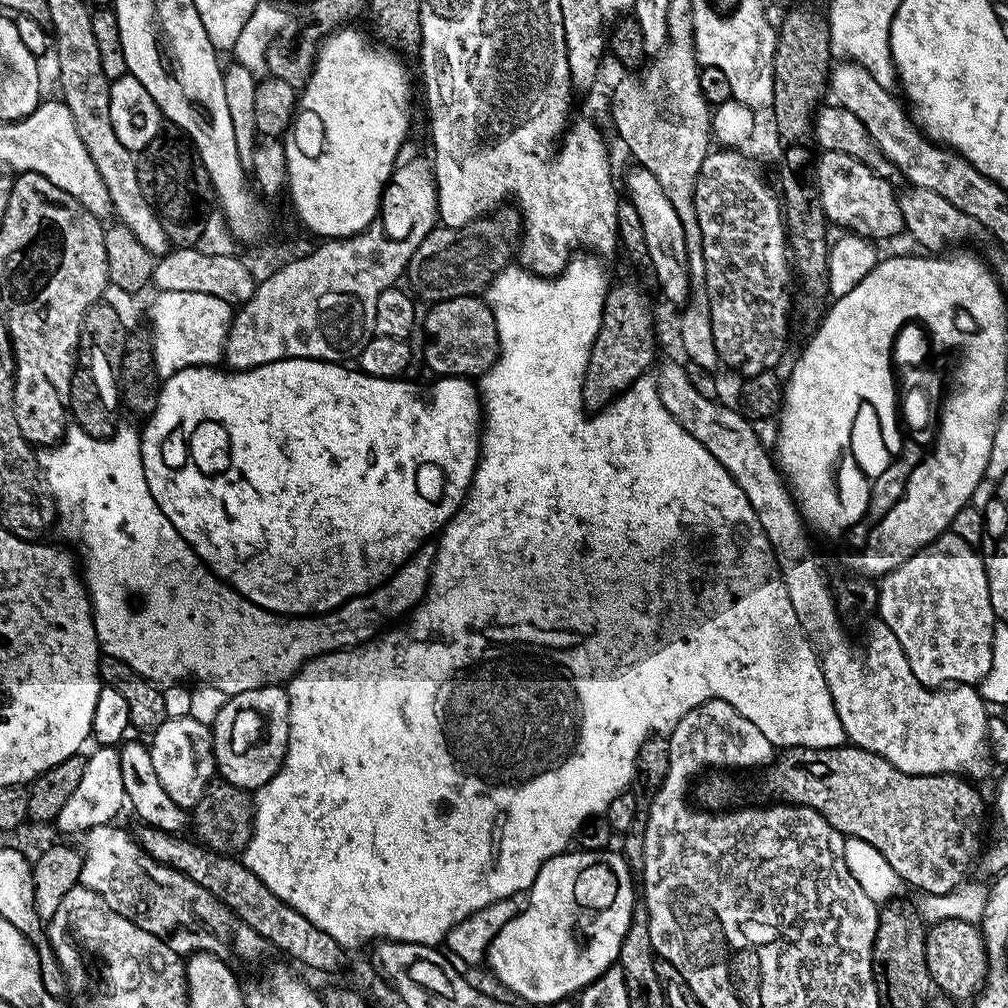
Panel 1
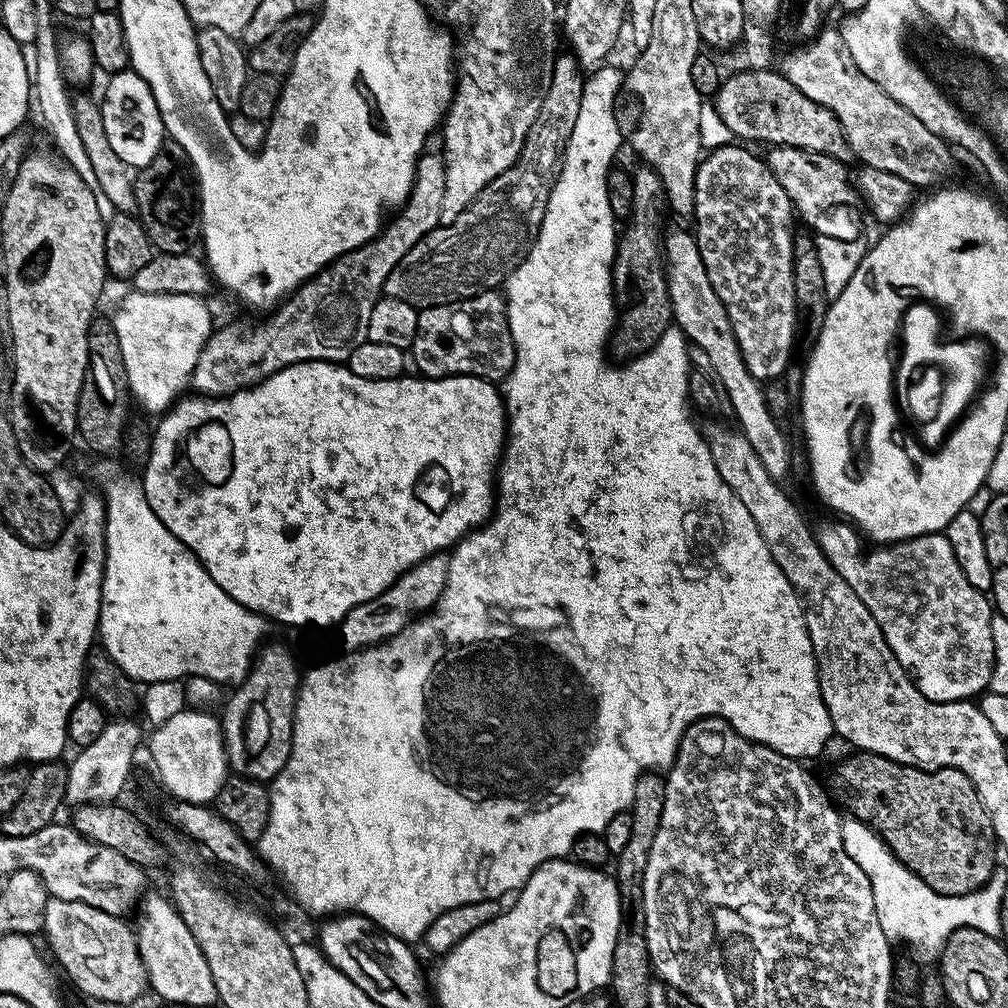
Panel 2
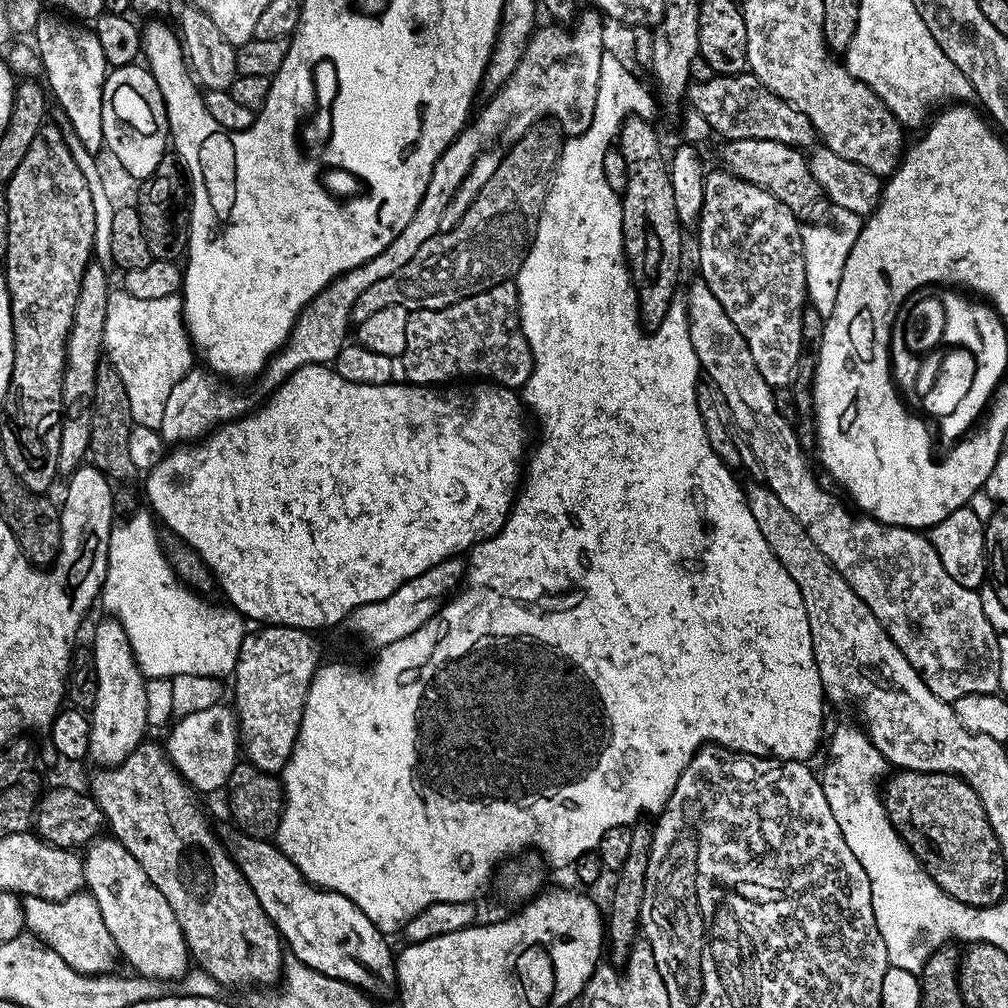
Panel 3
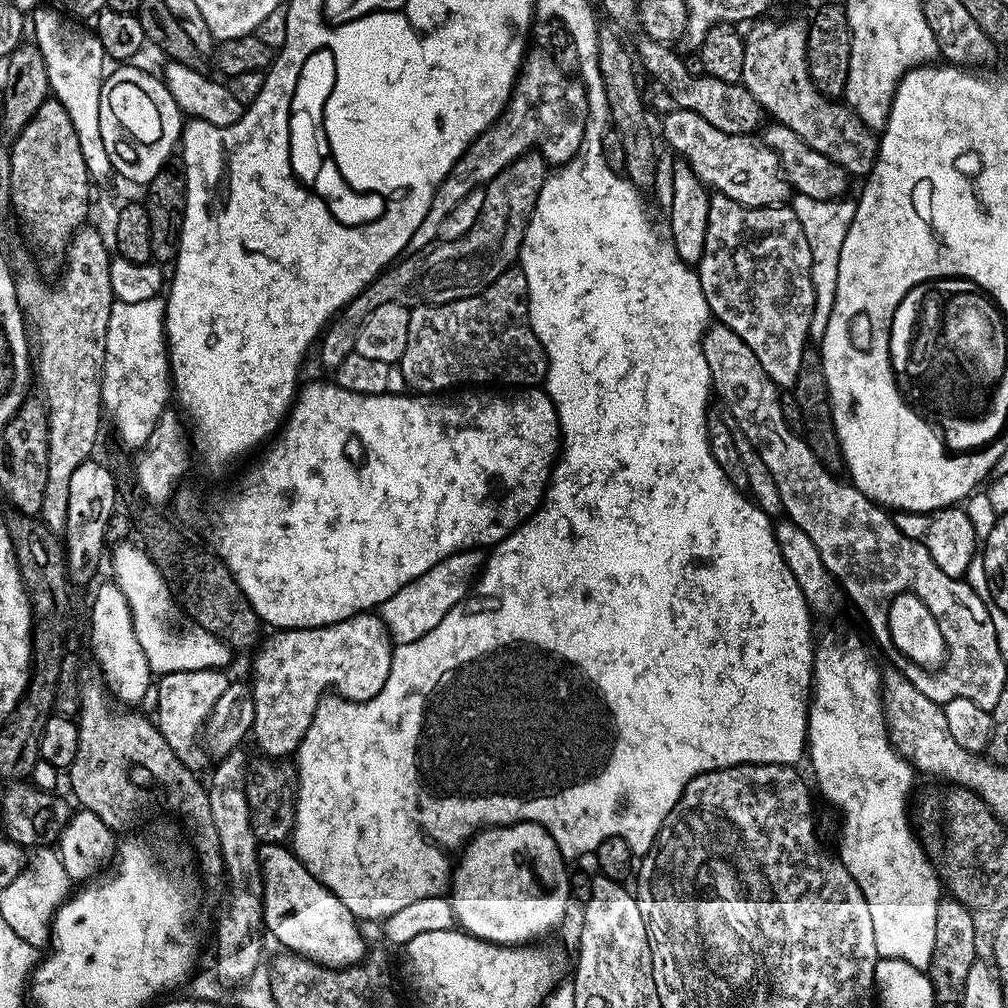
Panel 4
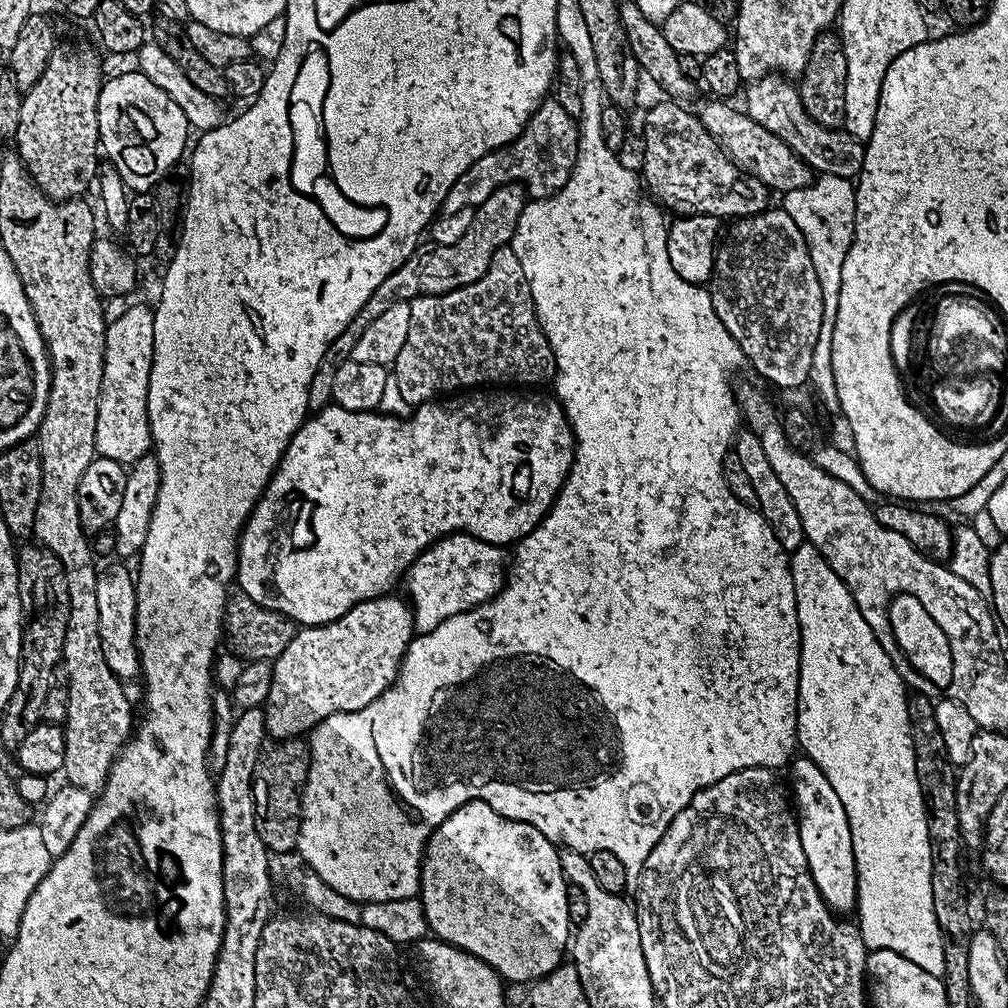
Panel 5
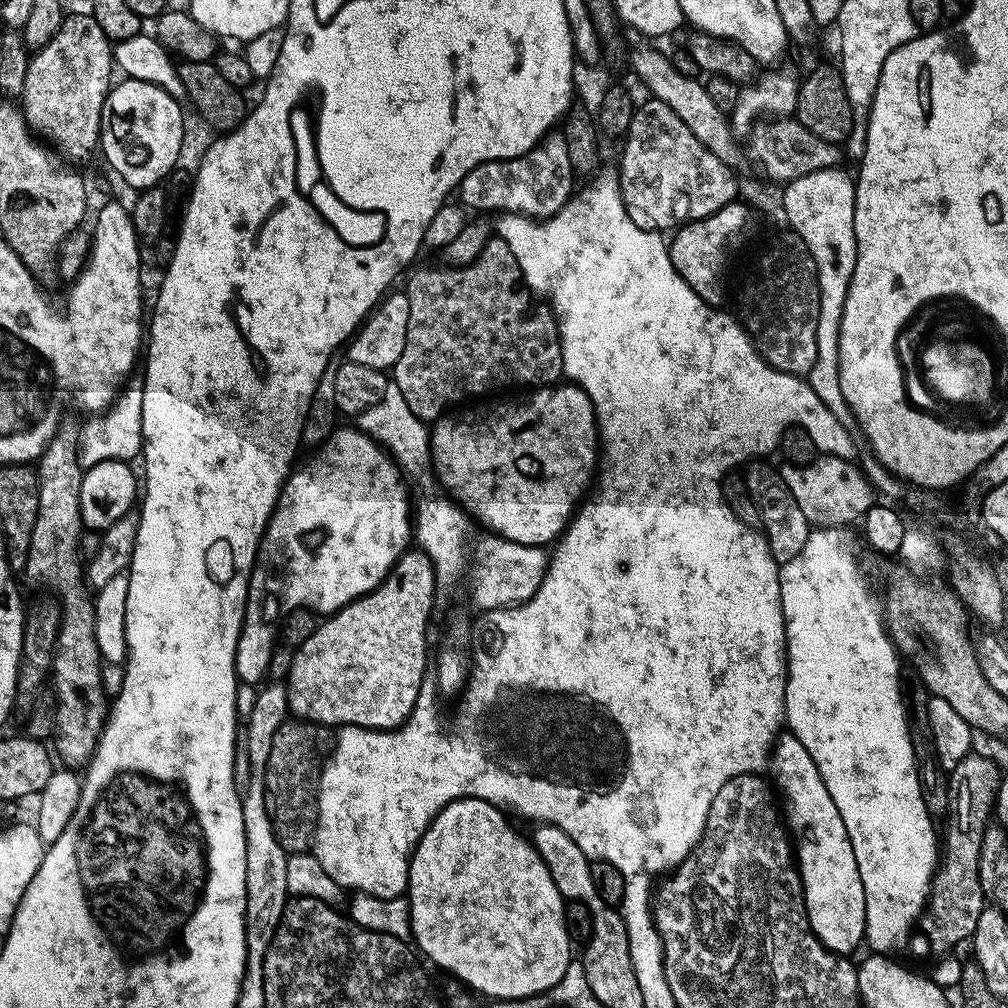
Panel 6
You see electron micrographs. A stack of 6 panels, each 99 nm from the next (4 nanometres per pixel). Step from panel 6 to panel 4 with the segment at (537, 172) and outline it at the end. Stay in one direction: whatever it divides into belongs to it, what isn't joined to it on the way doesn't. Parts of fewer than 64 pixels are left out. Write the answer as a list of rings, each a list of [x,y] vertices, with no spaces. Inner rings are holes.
[[[529,51],[504,113],[465,150],[450,174],[446,174],[442,186],[438,186],[434,194],[434,202],[430,202],[430,210],[426,210],[426,218],[422,218],[422,226],[418,226],[414,238],[410,238],[408,252],[425,251],[437,239],[442,218],[446,218],[466,194],[483,189],[525,152],[539,152],[552,166],[570,162],[582,146],[587,125],[588,95],[583,83],[575,75],[560,72],[547,51]]]

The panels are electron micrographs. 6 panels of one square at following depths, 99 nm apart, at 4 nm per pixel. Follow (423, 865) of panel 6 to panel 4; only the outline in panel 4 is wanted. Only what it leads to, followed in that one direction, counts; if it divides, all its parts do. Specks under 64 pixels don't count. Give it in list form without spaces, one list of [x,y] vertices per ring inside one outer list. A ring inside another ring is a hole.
[[[522,822],[481,828],[462,848],[450,872],[450,899],[455,923],[463,931],[491,944],[528,946],[540,942],[564,920],[570,905],[566,857],[560,853],[554,838],[541,824]]]

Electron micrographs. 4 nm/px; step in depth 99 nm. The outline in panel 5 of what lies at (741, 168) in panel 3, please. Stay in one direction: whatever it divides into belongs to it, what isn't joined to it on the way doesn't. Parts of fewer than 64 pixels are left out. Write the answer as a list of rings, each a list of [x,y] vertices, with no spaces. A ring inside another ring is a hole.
[[[668,98],[661,101],[644,116],[642,180],[647,191],[665,205],[685,204],[688,207],[685,209],[701,216],[739,218],[757,216],[765,211],[770,204],[770,189],[758,177],[740,169],[726,155],[706,126],[702,126],[695,111],[687,112],[680,105],[683,103]]]

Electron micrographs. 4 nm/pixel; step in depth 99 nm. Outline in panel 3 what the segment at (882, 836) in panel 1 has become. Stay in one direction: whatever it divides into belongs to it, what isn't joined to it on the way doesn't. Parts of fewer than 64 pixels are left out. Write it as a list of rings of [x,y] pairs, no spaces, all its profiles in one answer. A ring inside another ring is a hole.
[[[896,770],[887,777],[883,798],[884,809],[888,812],[894,830],[900,835],[904,845],[919,858],[920,865],[946,895],[975,908],[989,908],[991,904],[1005,899],[1006,862],[1000,853],[1000,843],[986,818],[986,810],[978,794],[974,794],[974,790],[965,780],[946,772]]]

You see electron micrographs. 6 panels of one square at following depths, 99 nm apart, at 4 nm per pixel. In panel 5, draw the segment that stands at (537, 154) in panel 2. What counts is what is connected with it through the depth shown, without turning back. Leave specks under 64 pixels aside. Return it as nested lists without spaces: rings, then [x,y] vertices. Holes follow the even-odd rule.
[[[523,184],[502,186],[498,190],[494,190],[494,194],[490,194],[490,198],[486,198],[486,202],[478,205],[474,214],[474,222],[470,222],[470,230],[466,230],[466,234],[462,234],[462,238],[458,238],[458,242],[454,242],[450,246],[437,244],[427,246],[428,248],[421,247],[412,252],[410,258],[406,258],[406,262],[402,262],[402,266],[398,266],[398,270],[394,270],[394,274],[390,274],[390,278],[386,278],[386,282],[382,282],[382,286],[378,286],[378,290],[374,290],[374,294],[366,302],[366,306],[362,306],[362,310],[358,310],[358,314],[354,314],[354,318],[350,318],[346,330],[342,334],[338,334],[338,338],[334,338],[334,342],[330,342],[330,350],[326,350],[326,354],[322,354],[322,362],[318,362],[318,370],[310,382],[309,409],[319,410],[332,403],[334,374],[338,374],[338,366],[342,366],[342,362],[352,358],[352,351],[358,338],[362,338],[366,326],[370,326],[370,322],[374,322],[374,318],[378,318],[378,314],[382,314],[386,305],[399,300],[411,302],[419,296],[437,296],[443,292],[458,290],[462,286],[470,286],[470,282],[478,282],[478,278],[482,278],[482,274],[486,274],[490,260],[494,258],[494,254],[499,248],[507,248],[511,245],[512,236],[516,233],[518,218],[522,218],[525,203],[526,189]]]

